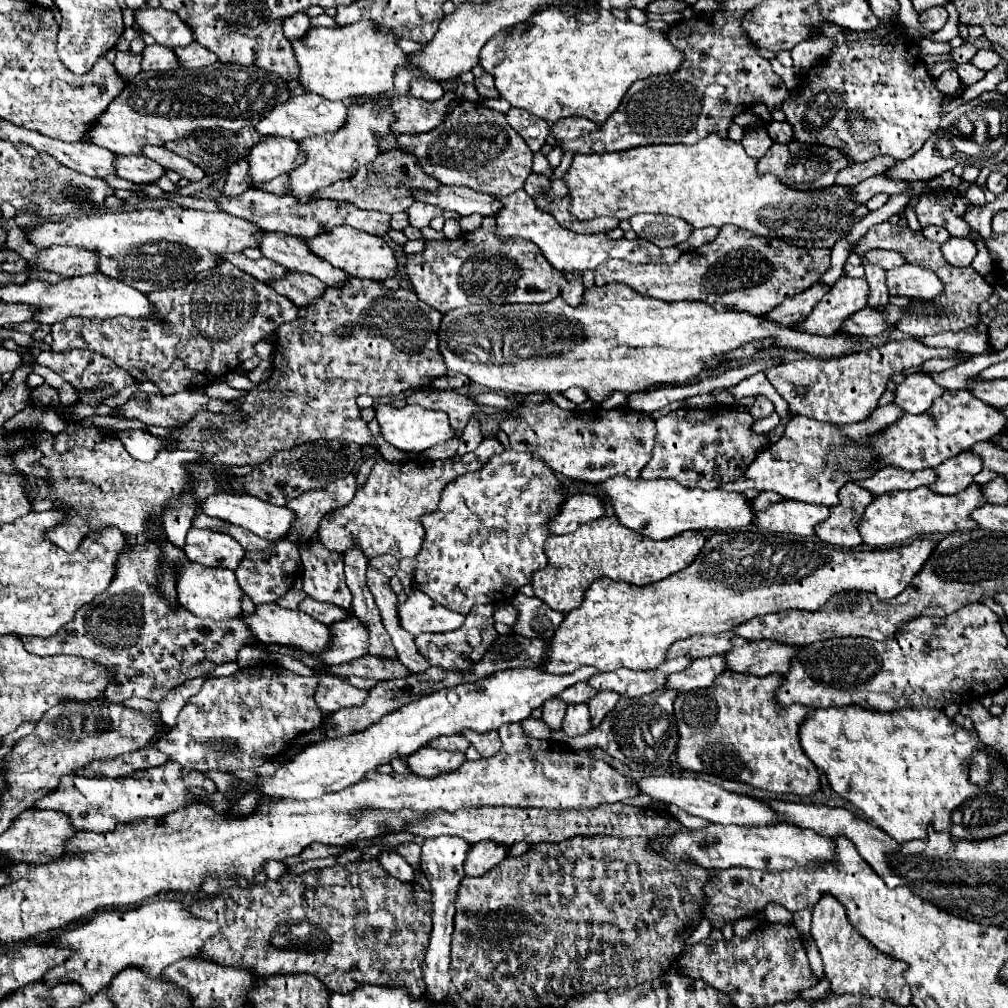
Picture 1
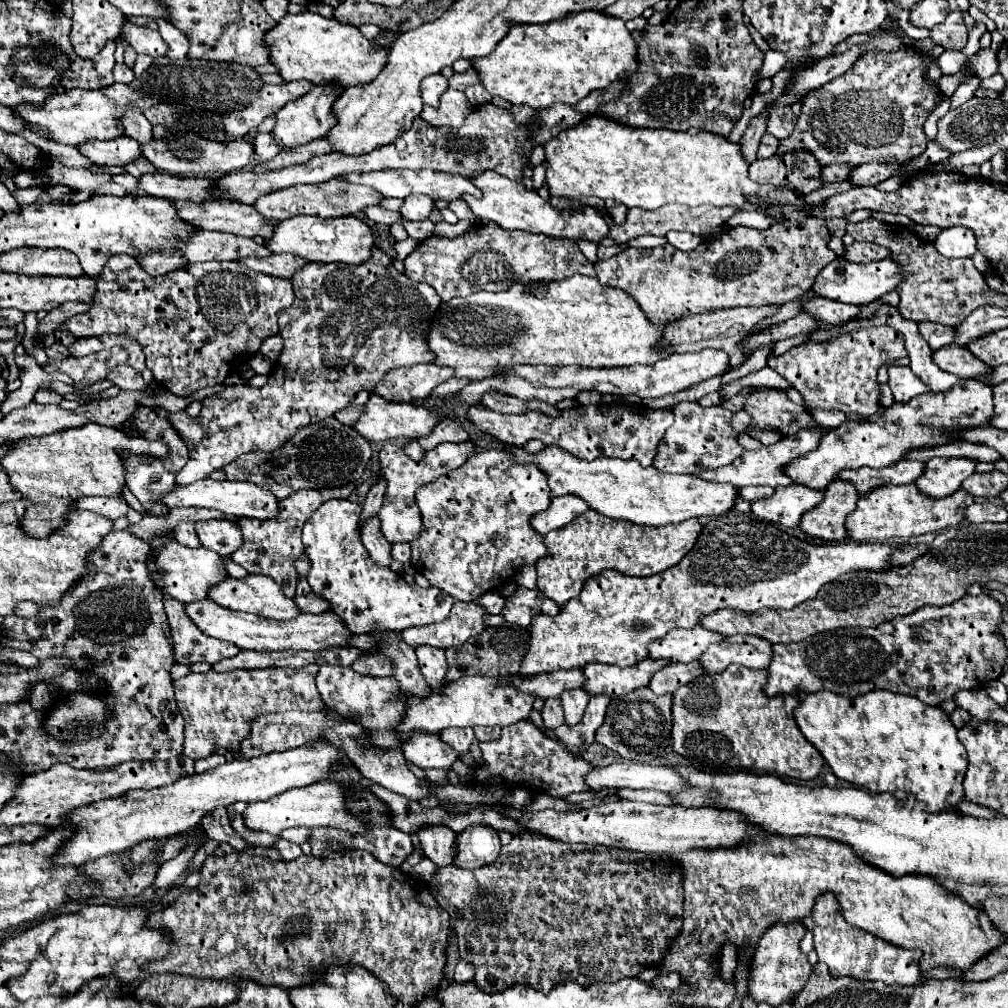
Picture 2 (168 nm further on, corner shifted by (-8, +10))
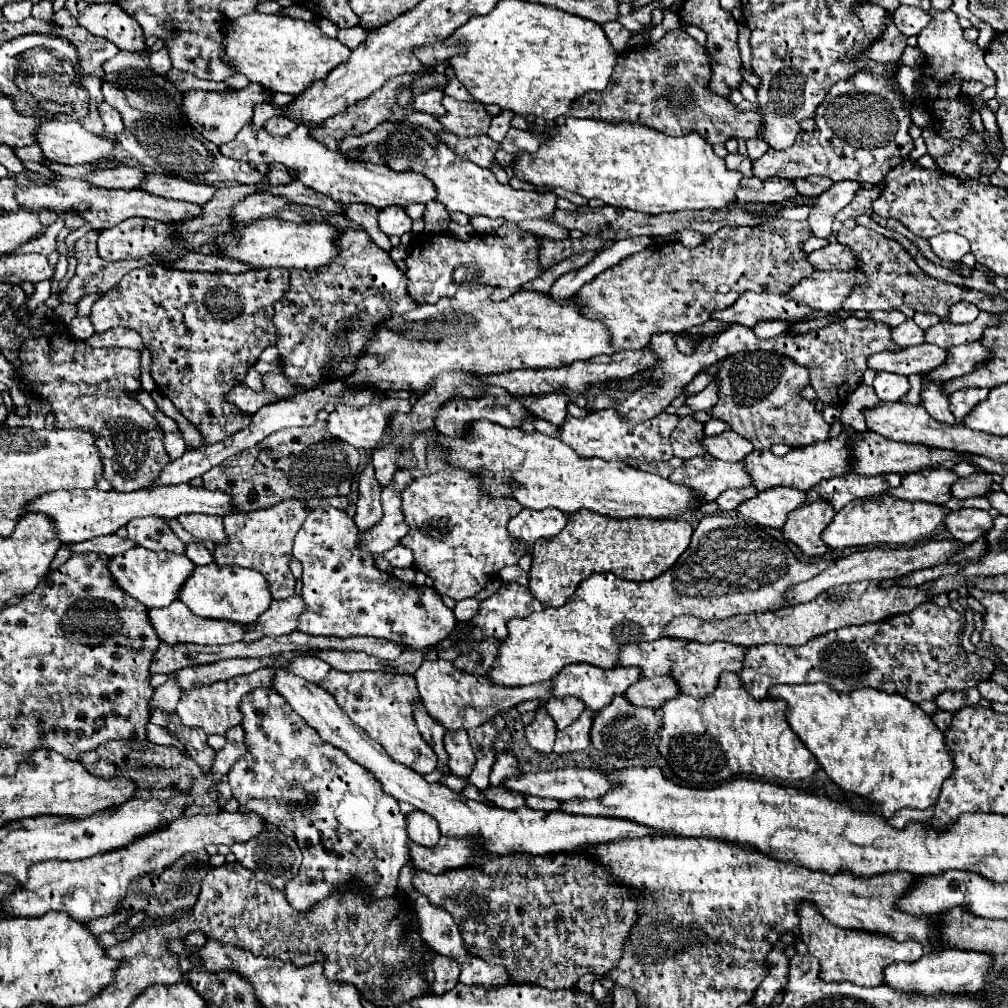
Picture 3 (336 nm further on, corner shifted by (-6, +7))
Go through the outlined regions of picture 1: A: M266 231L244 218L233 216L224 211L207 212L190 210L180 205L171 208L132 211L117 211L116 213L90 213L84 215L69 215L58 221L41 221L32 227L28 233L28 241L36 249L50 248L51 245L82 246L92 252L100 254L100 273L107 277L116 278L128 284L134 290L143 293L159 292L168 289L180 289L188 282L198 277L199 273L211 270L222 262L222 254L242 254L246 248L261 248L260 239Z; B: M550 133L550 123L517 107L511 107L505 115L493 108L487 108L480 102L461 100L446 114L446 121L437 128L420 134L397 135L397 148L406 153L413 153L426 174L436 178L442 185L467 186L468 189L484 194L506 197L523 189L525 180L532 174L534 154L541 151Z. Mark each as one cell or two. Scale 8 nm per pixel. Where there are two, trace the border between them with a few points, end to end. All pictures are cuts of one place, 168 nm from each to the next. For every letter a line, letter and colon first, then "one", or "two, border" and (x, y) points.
A: one
B: two, border (506, 115), (506, 121), (521, 136), (533, 155)

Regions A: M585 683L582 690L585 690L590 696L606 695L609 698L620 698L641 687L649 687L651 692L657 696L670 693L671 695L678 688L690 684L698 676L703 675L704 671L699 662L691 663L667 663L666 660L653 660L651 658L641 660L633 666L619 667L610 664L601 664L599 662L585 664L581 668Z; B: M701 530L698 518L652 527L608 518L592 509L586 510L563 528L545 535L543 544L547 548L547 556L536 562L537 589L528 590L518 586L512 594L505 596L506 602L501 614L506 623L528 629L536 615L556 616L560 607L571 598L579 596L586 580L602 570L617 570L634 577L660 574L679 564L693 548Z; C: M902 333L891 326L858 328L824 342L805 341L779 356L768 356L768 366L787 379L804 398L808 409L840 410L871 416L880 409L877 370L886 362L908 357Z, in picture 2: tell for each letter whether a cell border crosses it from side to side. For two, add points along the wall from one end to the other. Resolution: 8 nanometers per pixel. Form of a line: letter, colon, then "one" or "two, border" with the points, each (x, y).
A: two, border (668, 663), (648, 680), (648, 686)
B: two, border (537, 589), (552, 599), (559, 607)
C: one

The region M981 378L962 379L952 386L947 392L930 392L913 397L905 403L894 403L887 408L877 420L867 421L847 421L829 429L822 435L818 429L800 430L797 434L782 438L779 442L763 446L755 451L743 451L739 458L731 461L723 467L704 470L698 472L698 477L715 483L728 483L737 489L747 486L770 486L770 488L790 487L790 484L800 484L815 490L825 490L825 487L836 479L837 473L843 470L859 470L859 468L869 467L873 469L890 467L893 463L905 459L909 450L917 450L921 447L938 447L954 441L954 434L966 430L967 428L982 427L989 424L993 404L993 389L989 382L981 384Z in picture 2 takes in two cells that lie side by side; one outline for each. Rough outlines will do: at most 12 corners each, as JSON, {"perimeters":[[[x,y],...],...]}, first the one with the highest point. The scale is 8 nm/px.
{"perimeters":[[[962,379],[844,422],[786,464],[823,491],[843,470],[890,467],[909,450],[989,424],[993,389]],[[818,429],[800,430],[698,477],[747,486],[790,487],[786,464],[819,446]]]}

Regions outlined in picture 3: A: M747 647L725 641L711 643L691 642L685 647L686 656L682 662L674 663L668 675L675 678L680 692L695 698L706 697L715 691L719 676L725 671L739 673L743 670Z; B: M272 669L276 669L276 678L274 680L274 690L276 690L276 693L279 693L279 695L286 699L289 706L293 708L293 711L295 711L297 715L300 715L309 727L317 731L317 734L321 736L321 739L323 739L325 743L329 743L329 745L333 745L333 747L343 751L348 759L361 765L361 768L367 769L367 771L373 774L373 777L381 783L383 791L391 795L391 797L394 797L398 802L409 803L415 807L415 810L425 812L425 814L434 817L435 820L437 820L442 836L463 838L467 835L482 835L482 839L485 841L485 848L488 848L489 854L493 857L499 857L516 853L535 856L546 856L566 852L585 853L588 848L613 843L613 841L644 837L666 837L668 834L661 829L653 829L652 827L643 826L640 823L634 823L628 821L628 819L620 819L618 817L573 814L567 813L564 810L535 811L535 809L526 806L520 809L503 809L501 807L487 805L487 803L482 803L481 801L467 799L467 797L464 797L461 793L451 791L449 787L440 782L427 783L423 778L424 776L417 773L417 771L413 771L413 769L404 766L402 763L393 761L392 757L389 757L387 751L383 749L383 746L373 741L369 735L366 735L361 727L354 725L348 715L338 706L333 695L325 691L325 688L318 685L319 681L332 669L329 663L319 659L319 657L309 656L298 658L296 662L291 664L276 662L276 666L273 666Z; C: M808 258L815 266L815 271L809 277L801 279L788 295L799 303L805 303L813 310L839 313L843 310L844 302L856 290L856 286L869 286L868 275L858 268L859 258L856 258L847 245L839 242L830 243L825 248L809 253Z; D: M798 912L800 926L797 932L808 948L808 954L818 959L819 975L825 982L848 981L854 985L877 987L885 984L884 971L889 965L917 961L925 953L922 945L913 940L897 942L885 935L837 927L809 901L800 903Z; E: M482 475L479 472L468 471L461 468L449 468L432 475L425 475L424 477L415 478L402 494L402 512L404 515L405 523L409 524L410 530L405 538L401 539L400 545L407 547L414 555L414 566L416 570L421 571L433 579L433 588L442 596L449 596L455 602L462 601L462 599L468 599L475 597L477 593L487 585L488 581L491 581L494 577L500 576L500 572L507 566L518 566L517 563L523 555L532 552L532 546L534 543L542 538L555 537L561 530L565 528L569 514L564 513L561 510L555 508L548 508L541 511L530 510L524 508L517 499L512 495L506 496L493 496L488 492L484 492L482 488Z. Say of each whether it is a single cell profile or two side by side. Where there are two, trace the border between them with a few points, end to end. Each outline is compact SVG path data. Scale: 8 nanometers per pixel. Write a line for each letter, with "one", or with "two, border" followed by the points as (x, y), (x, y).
A: one
B: two, border (288, 664), (285, 668), (290, 673), (317, 684)
C: two, border (857, 268), (853, 267), (845, 271), (815, 270)
D: one
E: two, border (523, 507), (507, 524), (507, 528), (517, 538), (531, 546)

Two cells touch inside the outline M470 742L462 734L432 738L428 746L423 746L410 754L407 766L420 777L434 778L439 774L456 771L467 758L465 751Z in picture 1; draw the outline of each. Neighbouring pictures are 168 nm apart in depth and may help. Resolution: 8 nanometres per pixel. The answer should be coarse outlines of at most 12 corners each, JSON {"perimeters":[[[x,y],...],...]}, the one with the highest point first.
{"perimeters":[[[462,734],[432,738],[436,750],[465,753],[470,742]],[[423,746],[407,766],[420,777],[456,771],[464,752]]]}

